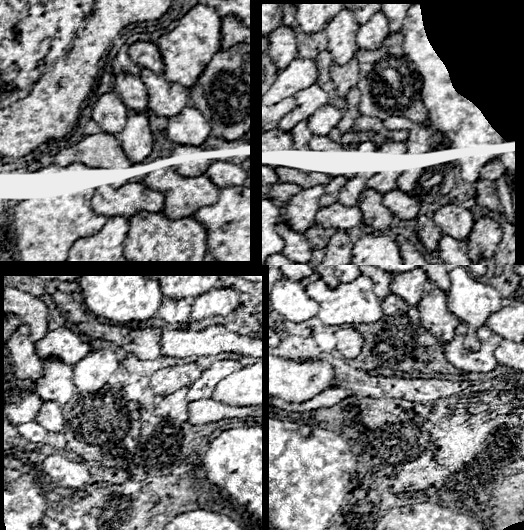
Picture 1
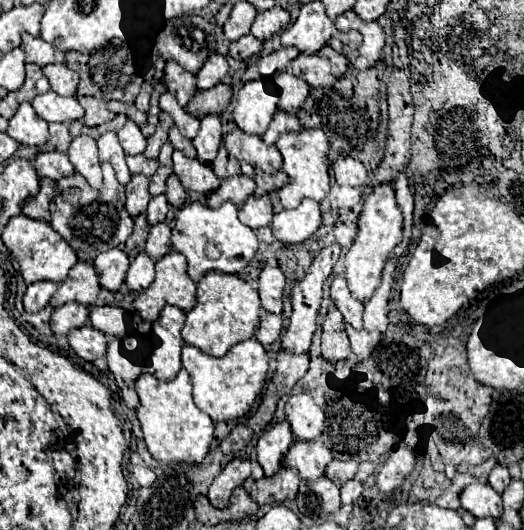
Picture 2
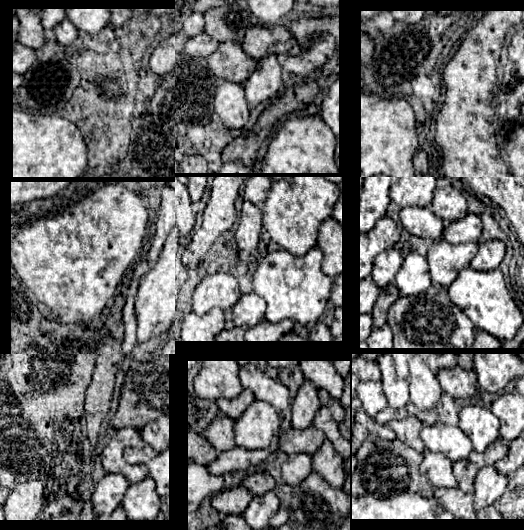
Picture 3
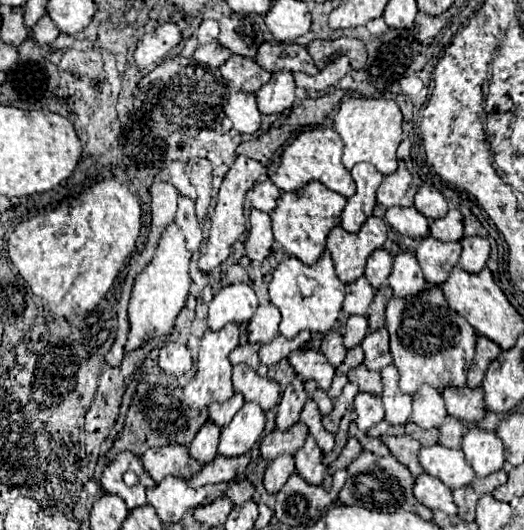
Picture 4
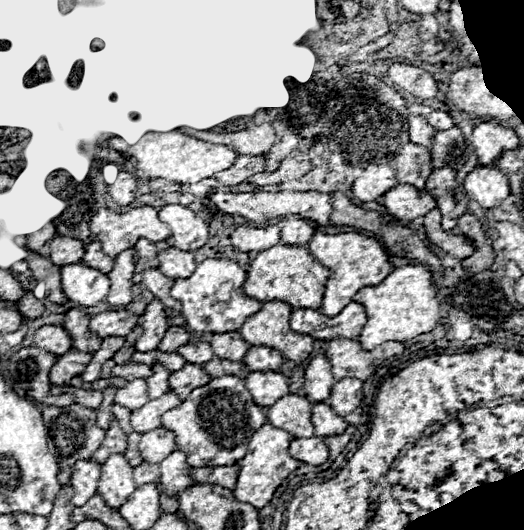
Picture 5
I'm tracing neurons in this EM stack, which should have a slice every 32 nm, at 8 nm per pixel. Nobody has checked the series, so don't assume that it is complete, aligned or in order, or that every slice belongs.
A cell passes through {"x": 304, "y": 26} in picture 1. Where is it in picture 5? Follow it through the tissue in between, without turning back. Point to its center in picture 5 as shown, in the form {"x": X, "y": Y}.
{"x": 141, "y": 510}

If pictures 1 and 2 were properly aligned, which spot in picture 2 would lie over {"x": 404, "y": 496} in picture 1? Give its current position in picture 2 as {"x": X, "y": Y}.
{"x": 512, "y": 148}

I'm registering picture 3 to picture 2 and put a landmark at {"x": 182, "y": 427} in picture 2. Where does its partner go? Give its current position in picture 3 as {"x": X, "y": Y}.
{"x": 373, "y": 128}

